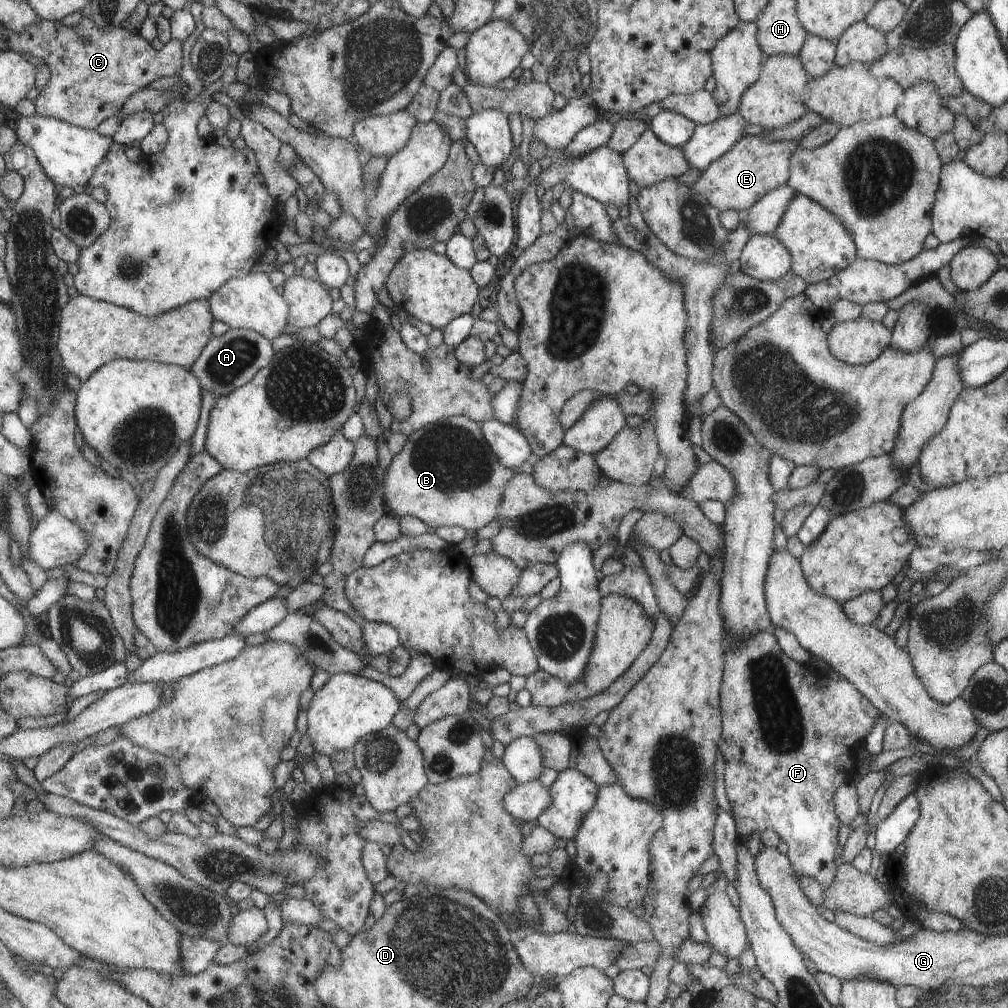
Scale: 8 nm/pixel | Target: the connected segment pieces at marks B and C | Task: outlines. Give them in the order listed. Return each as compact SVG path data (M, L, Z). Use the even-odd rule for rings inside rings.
M464 415L437 420L412 433L388 470L386 502L394 516L418 517L431 529L459 526L471 535L497 520L503 491L516 474L499 462L480 424Z
M92 17L82 18L76 26L67 26L63 21L44 19L20 34L3 25L1 32L12 49L21 52L23 50L24 53L32 56L42 57L52 67L52 80L46 88L41 90L41 94L35 101L38 114L56 117L89 129L98 129L106 119L120 115L126 106L126 101L134 93L164 76L180 75L182 66L184 66L184 50L182 50L181 40L170 39L163 48L156 50L150 46L150 42L140 36L139 32L128 31L123 27L109 31L99 27Z

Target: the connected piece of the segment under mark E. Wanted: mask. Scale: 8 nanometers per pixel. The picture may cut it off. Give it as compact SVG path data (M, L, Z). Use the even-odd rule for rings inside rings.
M746 135L728 152L710 163L700 178L690 186L704 195L720 212L726 209L747 211L771 190L785 185L791 177L791 157L801 148L799 141L769 141L760 135Z

